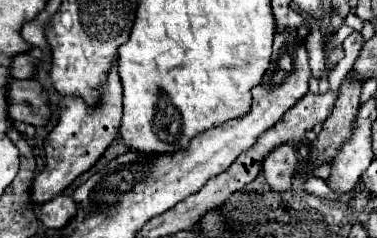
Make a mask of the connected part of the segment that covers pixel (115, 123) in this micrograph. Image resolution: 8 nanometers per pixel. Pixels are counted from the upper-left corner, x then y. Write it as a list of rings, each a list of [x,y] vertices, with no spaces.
[[[113,62],[107,80],[99,86],[99,102],[95,106],[89,106],[81,96],[63,96],[63,100],[59,102],[59,122],[47,134],[43,144],[47,154],[47,166],[33,182],[33,202],[43,204],[45,200],[51,200],[53,196],[61,194],[63,188],[67,188],[79,174],[89,170],[99,160],[105,148],[119,134],[121,96],[123,84],[117,72],[117,62]]]

